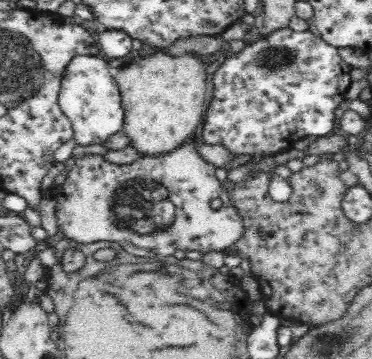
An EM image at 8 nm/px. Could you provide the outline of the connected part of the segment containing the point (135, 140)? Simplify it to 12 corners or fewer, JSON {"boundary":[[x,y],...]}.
{"boundary":[[201,57],[120,65],[122,132],[144,157],[204,121]]}

